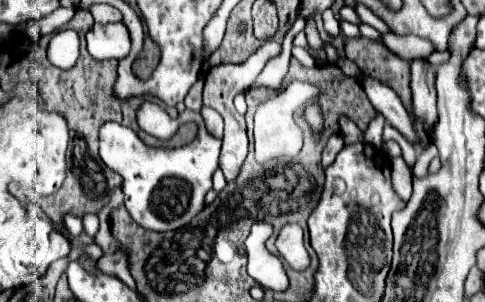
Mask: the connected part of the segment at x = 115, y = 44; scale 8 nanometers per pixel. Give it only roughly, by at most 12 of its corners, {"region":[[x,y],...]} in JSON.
{"region":[[94,24],[86,36],[96,60],[122,60],[130,54],[124,24]]}

